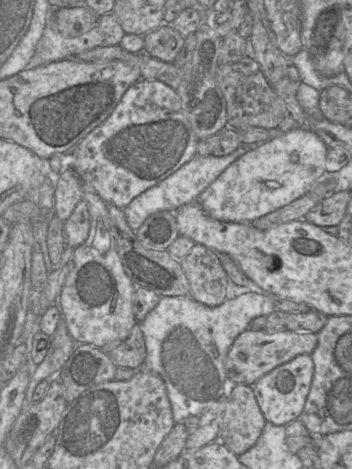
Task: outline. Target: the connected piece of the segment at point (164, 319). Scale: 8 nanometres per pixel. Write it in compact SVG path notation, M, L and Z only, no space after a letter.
M248 292L242 294L234 299L225 300L221 305L217 307L208 307L202 303L199 303L192 299L190 296L162 296L157 306L149 312L146 316L145 320L141 322L141 329L144 335L145 341L145 348L146 348L146 357L143 363L143 368L157 374L163 380L167 396L171 405L172 409L172 416L174 420L174 424L182 423L187 417L189 416L199 416L207 409L209 409L214 403L218 400L222 400L225 398L229 382L225 371L225 359L228 354L229 349L231 348L232 344L234 343L235 339L244 331L246 331L249 327L250 322L260 316L267 317L272 312L274 312L275 306L272 300L264 295Z

